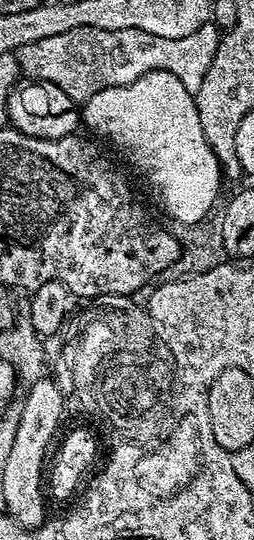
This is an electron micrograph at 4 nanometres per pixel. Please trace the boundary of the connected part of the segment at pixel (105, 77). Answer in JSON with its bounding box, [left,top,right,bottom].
[16,23,221,102]

